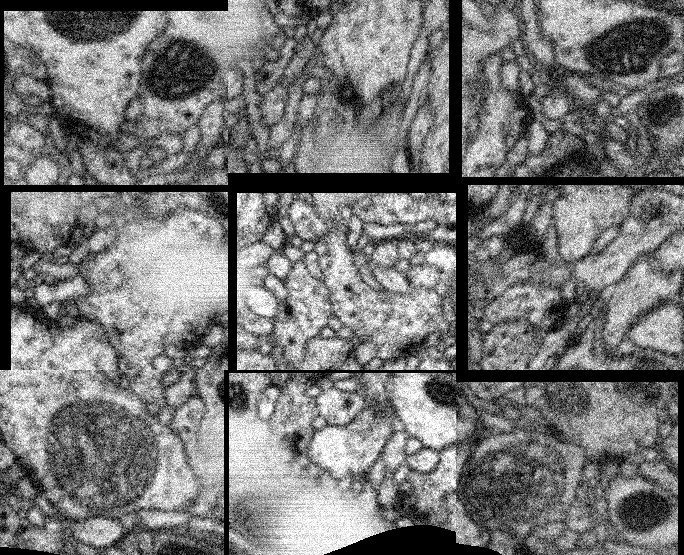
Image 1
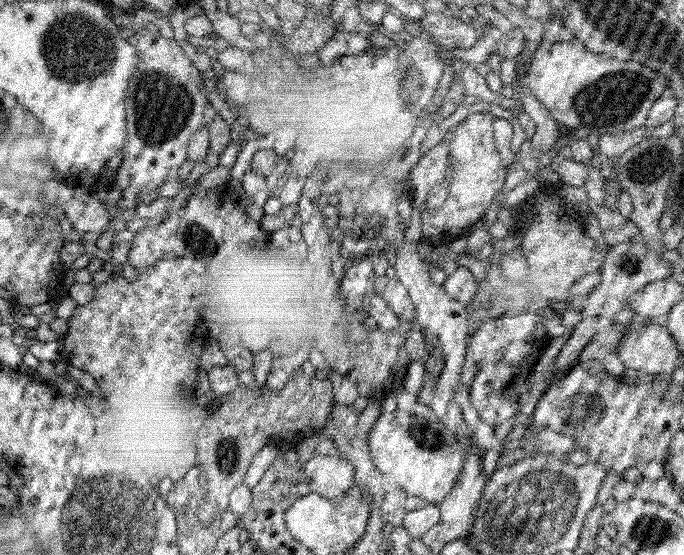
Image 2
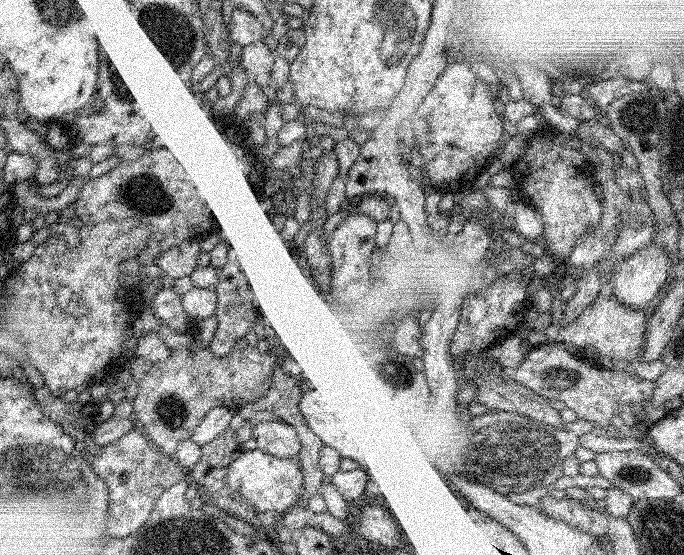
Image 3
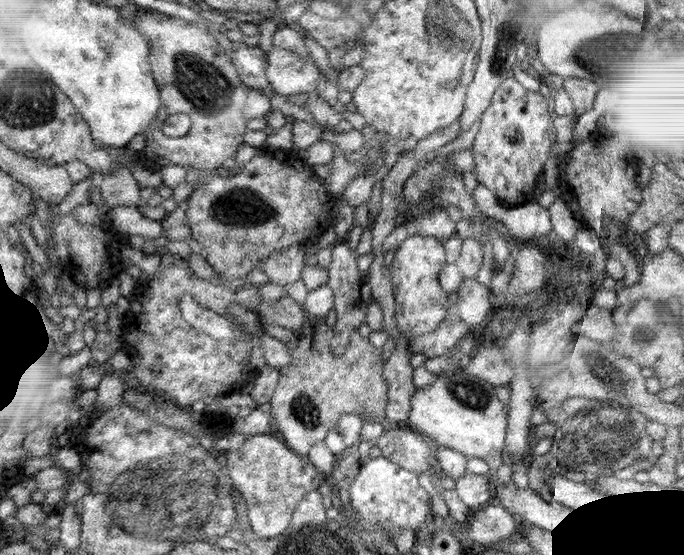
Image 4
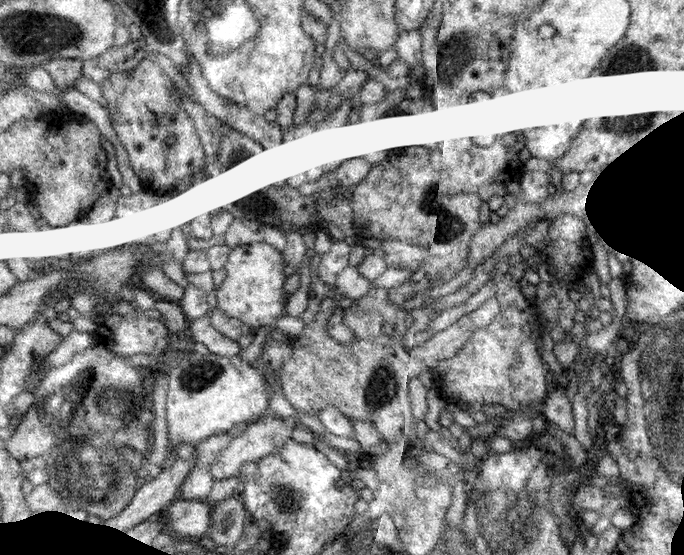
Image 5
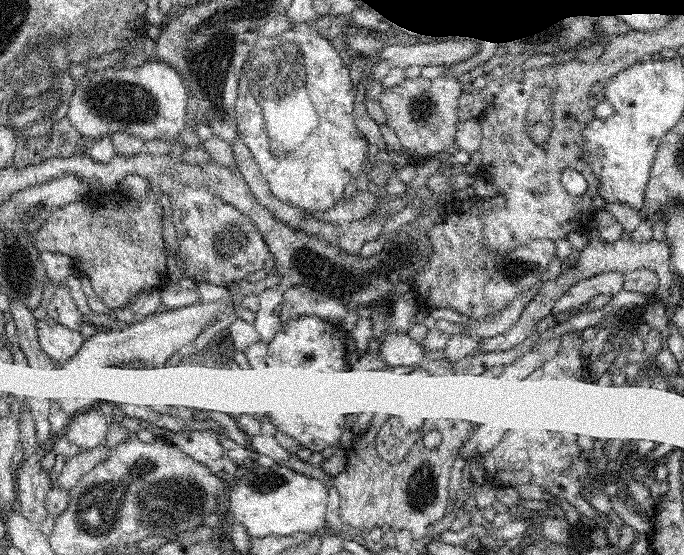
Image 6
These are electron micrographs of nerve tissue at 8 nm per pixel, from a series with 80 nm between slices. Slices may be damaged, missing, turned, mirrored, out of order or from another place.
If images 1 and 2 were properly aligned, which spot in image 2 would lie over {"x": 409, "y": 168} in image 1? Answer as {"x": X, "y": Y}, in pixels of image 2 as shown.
{"x": 407, "y": 206}

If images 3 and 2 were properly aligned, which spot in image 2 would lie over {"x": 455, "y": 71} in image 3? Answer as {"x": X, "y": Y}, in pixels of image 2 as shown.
{"x": 468, "y": 121}

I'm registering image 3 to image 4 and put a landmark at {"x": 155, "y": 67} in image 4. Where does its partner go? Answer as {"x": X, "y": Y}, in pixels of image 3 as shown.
{"x": 94, "y": 43}

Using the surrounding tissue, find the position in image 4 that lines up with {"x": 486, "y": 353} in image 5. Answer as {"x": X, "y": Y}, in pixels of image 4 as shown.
{"x": 191, "y": 346}

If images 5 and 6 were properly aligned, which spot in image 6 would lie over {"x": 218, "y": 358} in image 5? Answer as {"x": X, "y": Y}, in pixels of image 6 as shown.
{"x": 279, "y": 470}

